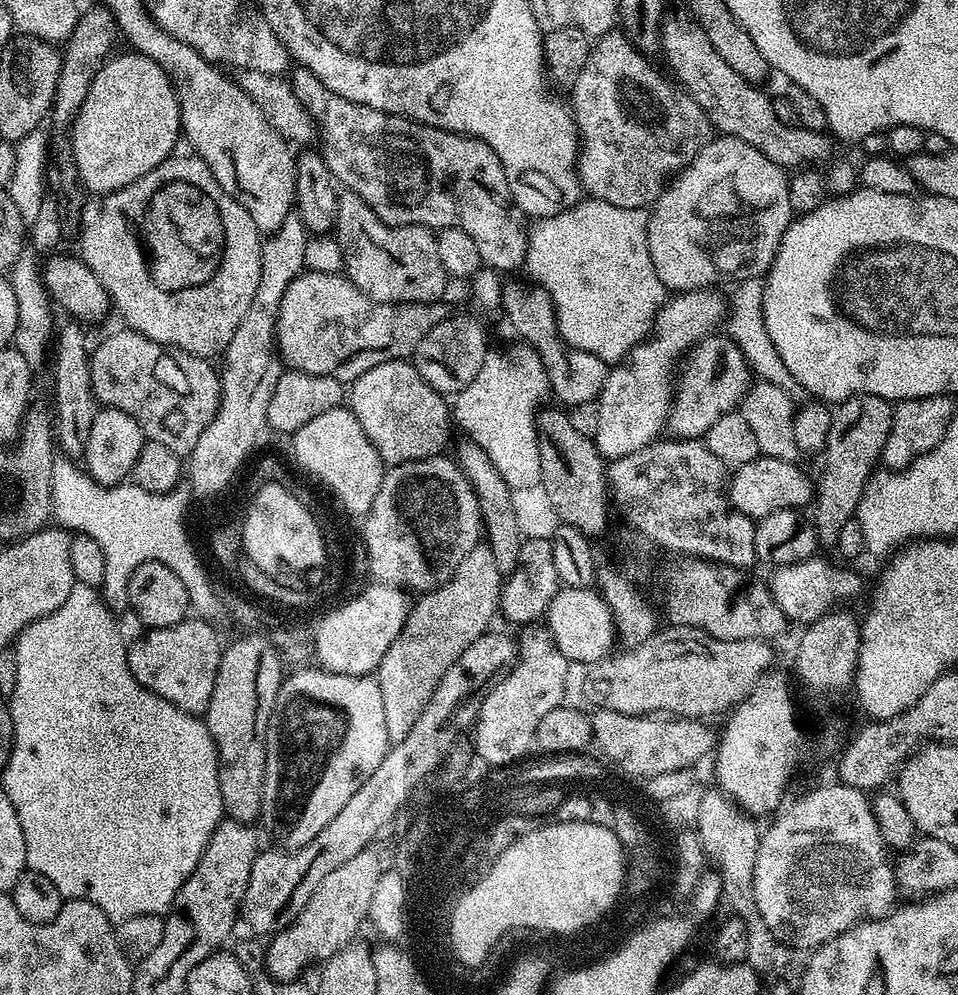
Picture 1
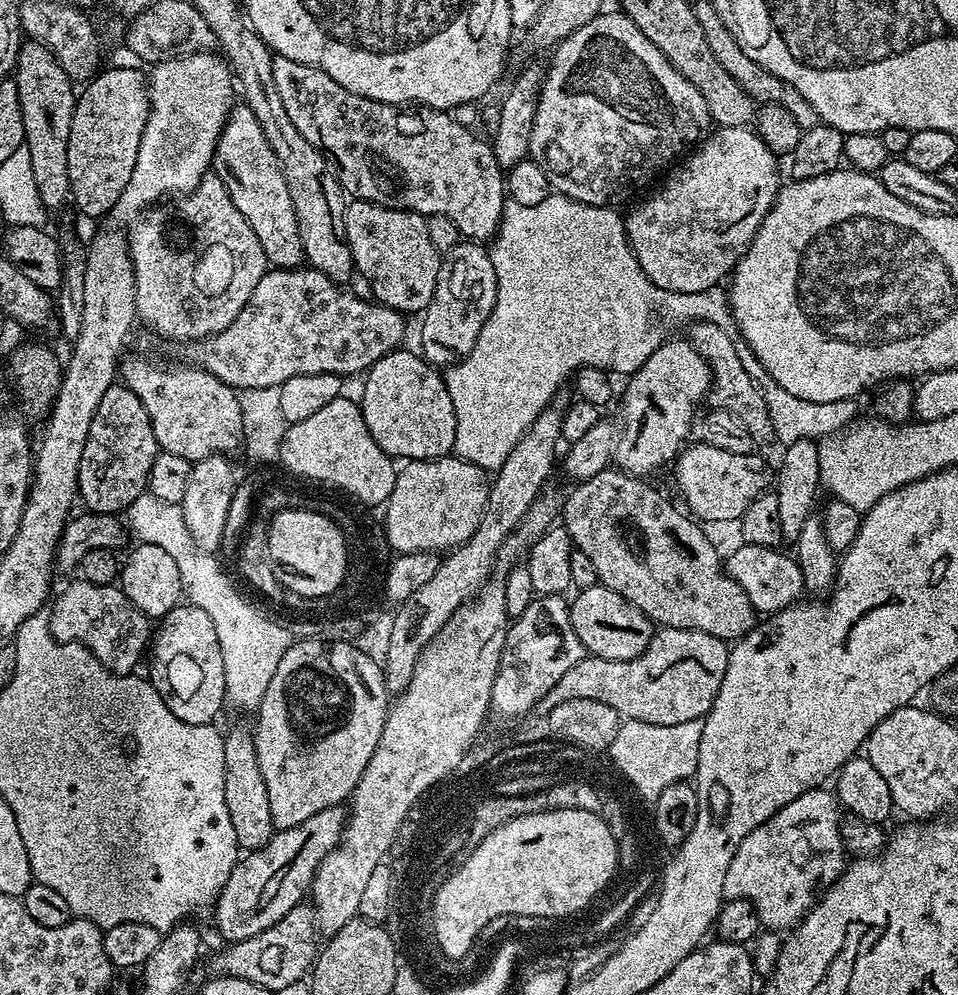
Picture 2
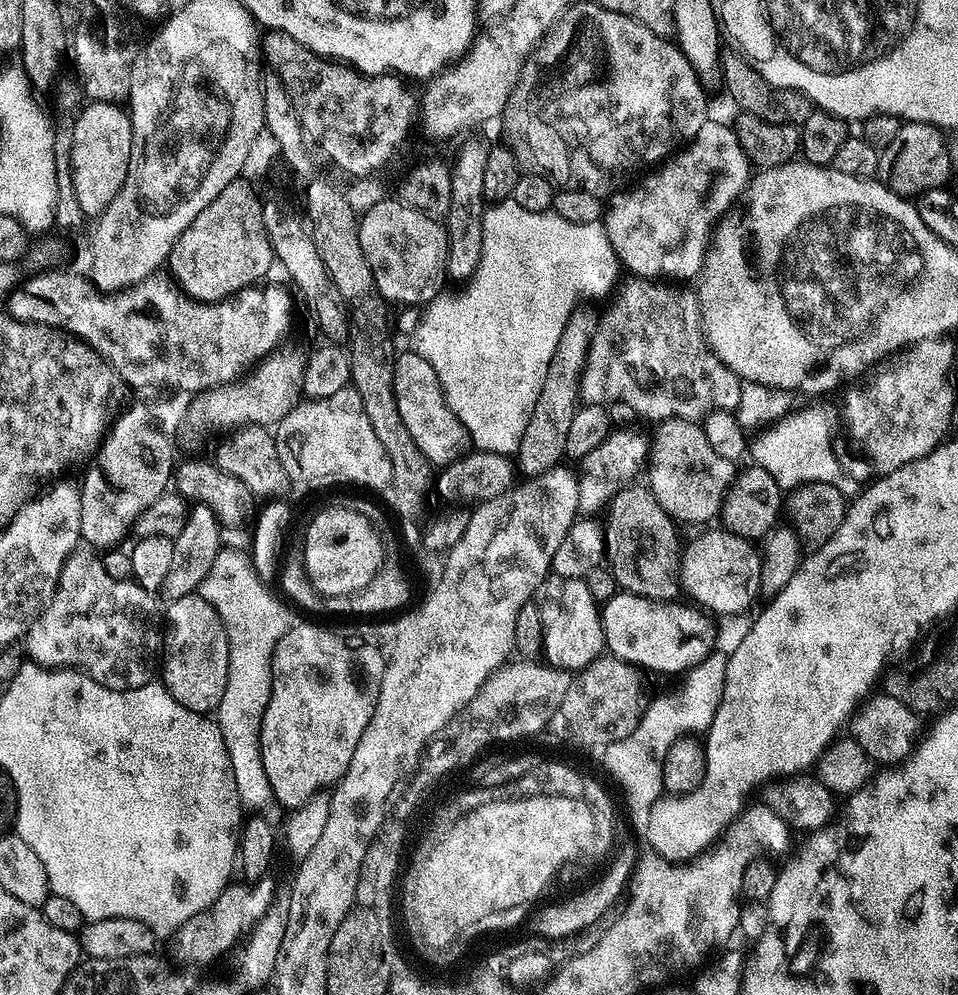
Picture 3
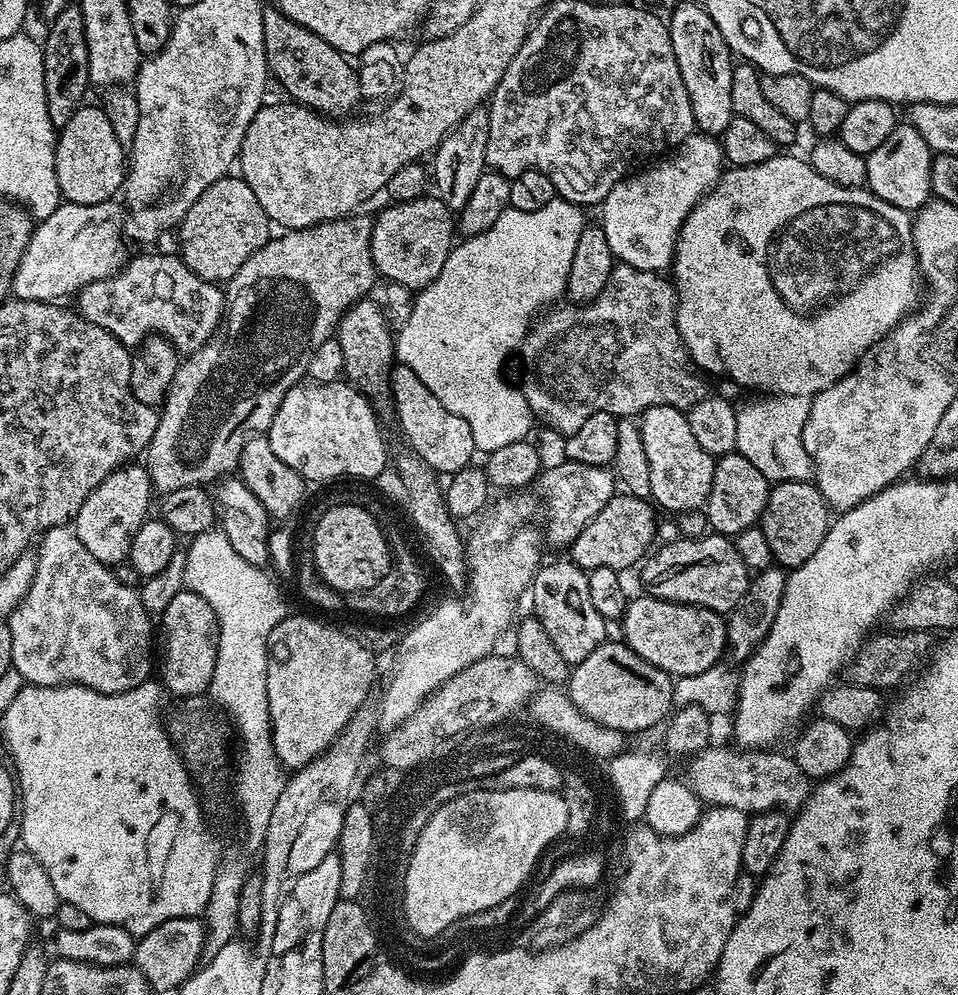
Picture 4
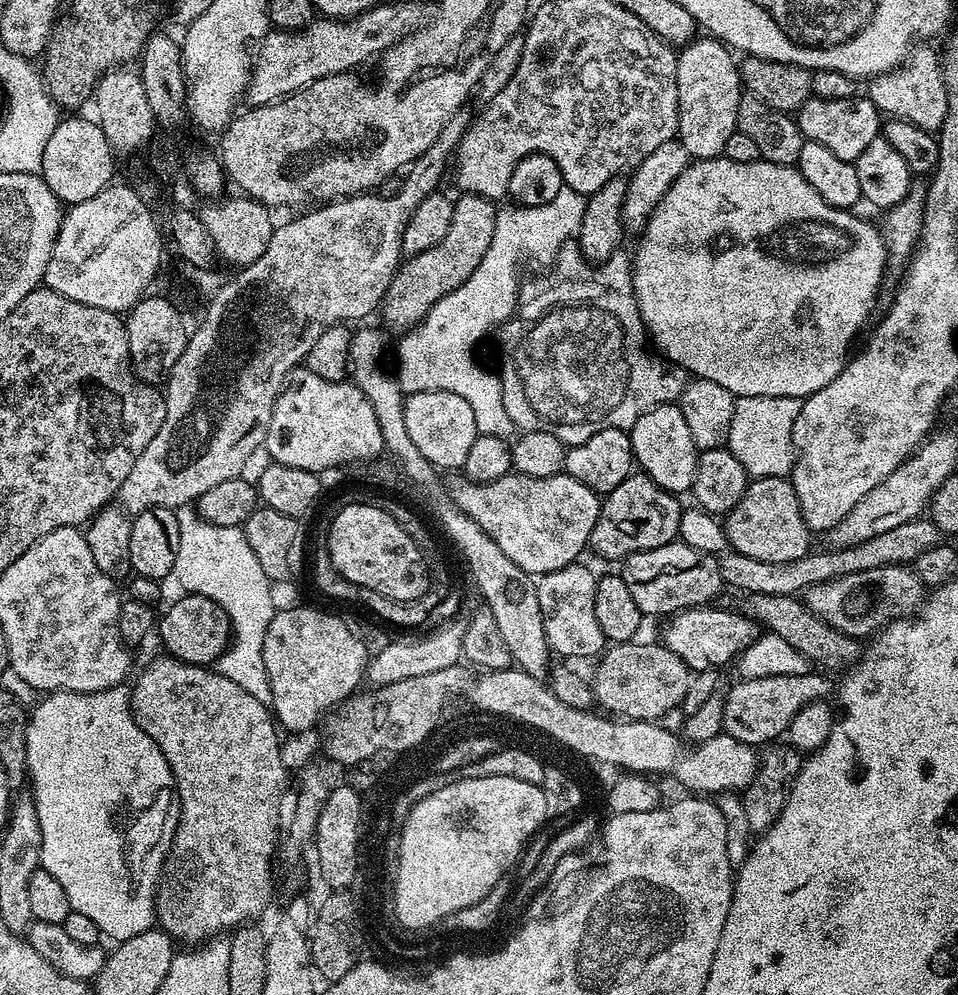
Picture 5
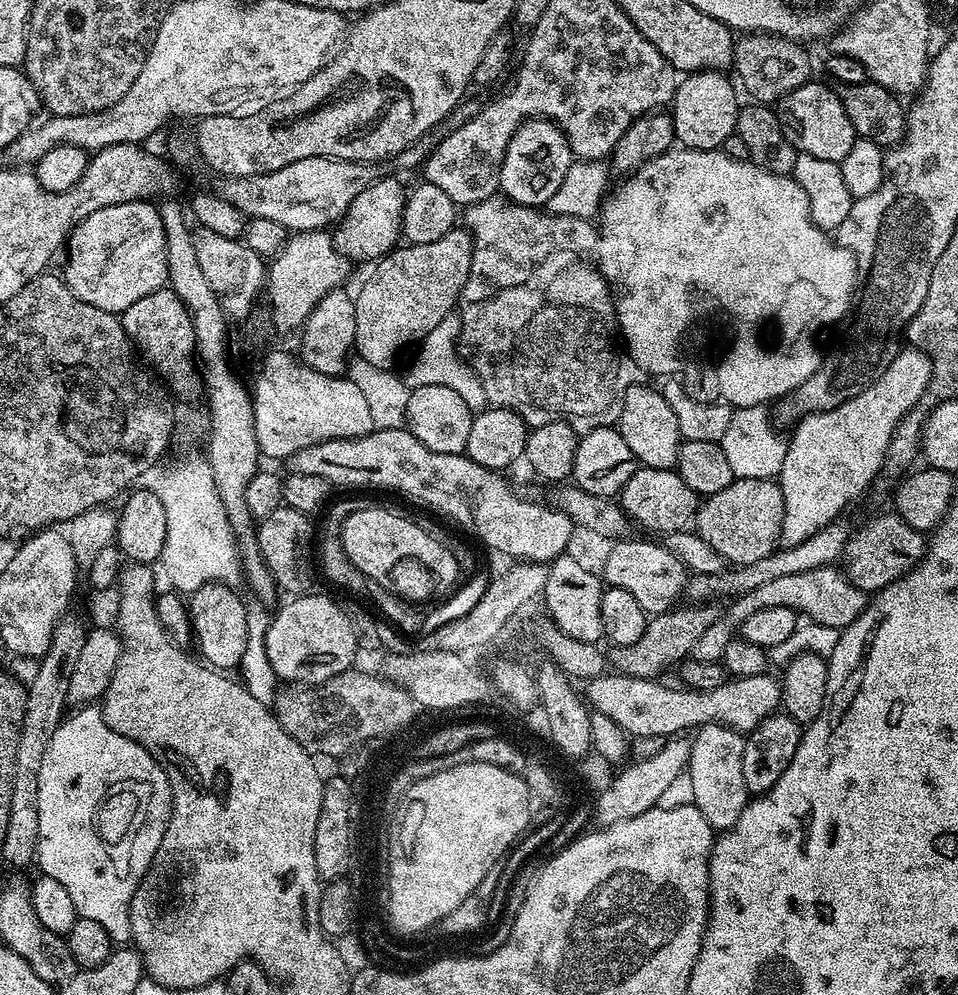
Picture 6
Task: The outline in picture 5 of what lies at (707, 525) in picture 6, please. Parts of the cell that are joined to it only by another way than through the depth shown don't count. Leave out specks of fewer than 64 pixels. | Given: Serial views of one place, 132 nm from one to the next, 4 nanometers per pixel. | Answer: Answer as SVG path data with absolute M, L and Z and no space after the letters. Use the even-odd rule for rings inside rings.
M783 476L755 477L740 501L723 517L722 525L731 551L761 562L791 562L810 552L808 543L813 533L802 518L791 479Z

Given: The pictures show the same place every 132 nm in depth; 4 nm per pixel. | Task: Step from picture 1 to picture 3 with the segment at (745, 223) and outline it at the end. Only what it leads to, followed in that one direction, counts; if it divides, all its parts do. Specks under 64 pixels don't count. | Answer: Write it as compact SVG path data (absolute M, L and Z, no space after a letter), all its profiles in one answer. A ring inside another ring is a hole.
M716 118L709 119L687 146L669 156L659 167L649 171L644 178L641 184L633 183L627 190L613 193L607 201L609 204L606 218L602 223L617 258L636 278L646 280L671 278L676 282L684 282L680 280L691 281L699 277L700 268L704 265L704 255L708 252L716 225L743 197L744 189L748 187L750 179L750 165L742 146L738 146L735 127L728 125L727 128L726 125L719 124Z

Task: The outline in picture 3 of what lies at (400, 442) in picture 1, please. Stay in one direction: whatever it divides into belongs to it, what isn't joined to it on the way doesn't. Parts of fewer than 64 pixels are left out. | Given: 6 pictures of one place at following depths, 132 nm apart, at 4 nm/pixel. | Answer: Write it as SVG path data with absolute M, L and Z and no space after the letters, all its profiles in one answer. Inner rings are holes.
M408 350L401 356L399 353L392 361L392 385L398 418L402 418L406 434L414 438L418 450L426 454L433 466L453 464L465 455L470 444L468 434L464 431L462 422L458 422L454 410L450 410L440 384L436 381L434 370L430 362L426 362L426 358L422 358L415 350Z

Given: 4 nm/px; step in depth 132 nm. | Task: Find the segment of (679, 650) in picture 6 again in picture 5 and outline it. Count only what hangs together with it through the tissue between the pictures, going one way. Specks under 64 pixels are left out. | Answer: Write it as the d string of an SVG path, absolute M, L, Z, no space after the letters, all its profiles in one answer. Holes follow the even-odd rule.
M750 592L743 597L743 600L742 611L745 616L749 616L767 631L784 638L796 650L803 653L813 665L821 669L844 668L843 670L848 670L859 660L862 651L861 641L857 637L842 634L826 622L819 620L796 596L775 596L774 594Z

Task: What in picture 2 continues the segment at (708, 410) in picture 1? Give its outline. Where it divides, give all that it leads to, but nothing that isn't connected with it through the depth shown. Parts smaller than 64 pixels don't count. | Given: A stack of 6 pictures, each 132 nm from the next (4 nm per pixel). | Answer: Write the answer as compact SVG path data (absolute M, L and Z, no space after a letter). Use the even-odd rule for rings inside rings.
M687 338L672 339L665 339L625 383L628 385L624 388L624 417L618 421L614 464L619 471L637 478L647 477L647 472L675 461L680 449L685 447L698 415L696 404L703 405L714 388L708 360L694 350Z

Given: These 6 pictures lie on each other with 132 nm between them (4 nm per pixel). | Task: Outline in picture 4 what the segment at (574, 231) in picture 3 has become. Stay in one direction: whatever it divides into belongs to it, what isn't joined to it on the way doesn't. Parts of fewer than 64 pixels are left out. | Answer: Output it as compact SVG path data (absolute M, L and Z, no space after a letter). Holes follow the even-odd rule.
M563 198L546 202L546 206L542 206L542 210L518 210L511 206L508 207L498 218L498 222L494 222L494 226L490 226L490 230L486 230L477 236L461 239L453 247L452 253L446 258L446 266L442 266L442 274L438 274L438 278L434 282L430 282L430 286L421 288L415 293L416 301L413 302L412 309L409 310L408 317L405 318L400 332L398 328L395 333L395 359L399 363L410 366L410 370L414 370L414 374L418 374L418 378L422 378L426 390L430 390L430 394L434 394L434 398L438 398L438 402L442 402L442 406L446 406L446 410L450 410L450 414L458 414L458 418L466 418L466 422L470 425L470 430L474 434L474 446L477 453L487 454L500 449L501 446L507 446L510 442L529 439L530 433L528 431L531 430L532 424L534 425L534 413L530 410L530 406L524 397L523 387L516 385L515 388L503 376L504 359L511 352L515 353L519 349L529 328L533 327L534 321L537 319L535 316L547 304L552 304L559 296L563 297L565 295L568 287L568 275L570 274L570 262L574 262L574 249L578 247L578 234L582 234L582 230L586 226L584 212L585 209L581 205L572 204Z

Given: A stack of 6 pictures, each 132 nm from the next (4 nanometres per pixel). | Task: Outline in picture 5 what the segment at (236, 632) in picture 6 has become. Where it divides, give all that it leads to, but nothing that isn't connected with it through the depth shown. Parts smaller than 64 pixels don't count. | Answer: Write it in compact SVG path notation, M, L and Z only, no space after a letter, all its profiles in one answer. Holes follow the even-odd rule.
M181 595L181 600L176 600L168 608L168 613L161 615L158 620L158 633L164 643L163 651L183 664L199 664L201 666L215 665L217 658L228 649L228 642L232 638L232 624L228 615L210 598L205 596Z

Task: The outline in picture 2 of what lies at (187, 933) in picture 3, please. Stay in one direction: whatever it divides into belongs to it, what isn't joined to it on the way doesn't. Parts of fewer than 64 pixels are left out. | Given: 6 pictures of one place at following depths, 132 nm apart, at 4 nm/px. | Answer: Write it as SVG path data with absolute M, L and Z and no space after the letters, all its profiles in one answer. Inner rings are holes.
M335 804L314 814L314 818L306 818L306 822L298 826L279 829L266 846L249 851L245 855L248 857L234 866L226 886L214 901L216 924L225 941L235 942L262 934L262 930L270 930L274 922L301 903L309 895L318 866L340 841L345 823L345 805Z

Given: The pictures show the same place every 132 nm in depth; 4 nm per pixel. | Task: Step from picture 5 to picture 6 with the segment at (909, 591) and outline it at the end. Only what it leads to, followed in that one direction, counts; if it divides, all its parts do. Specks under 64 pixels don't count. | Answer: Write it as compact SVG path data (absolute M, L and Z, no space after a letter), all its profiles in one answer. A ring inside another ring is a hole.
M836 566L774 578L771 582L758 586L758 590L750 590L733 597L728 602L730 603L728 608L726 606L718 619L710 626L706 626L702 636L694 642L691 655L697 660L722 661L723 652L730 646L742 622L746 622L750 614L758 610L766 610L766 606L790 606L797 614L809 621L843 630L846 626L850 626L850 622L854 622L854 618L858 618L858 614L862 614L869 599L869 593L864 592L854 582L850 582L850 578Z

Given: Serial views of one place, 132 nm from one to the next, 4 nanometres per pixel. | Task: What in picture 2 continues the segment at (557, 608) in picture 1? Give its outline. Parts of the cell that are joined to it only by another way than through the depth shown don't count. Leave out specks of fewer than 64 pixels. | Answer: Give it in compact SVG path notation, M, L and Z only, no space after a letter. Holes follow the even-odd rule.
M599 582L590 586L589 589L577 591L575 595L576 597L571 597L570 600L570 618L574 626L574 634L578 634L585 653L598 658L629 660L630 658L638 658L638 654L642 654L648 648L648 643L652 641L654 625L649 616L642 614L642 610L638 610L638 606L626 602L626 598L622 598L622 595Z

